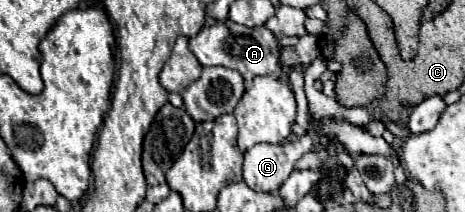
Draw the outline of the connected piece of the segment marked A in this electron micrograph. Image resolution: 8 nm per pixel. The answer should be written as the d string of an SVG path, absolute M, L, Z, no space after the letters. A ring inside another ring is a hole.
M232 21L214 23L210 27L202 27L200 33L190 39L190 51L202 65L222 65L228 69L236 69L246 81L252 81L258 75L274 75L280 69L278 39L266 27L244 27Z

